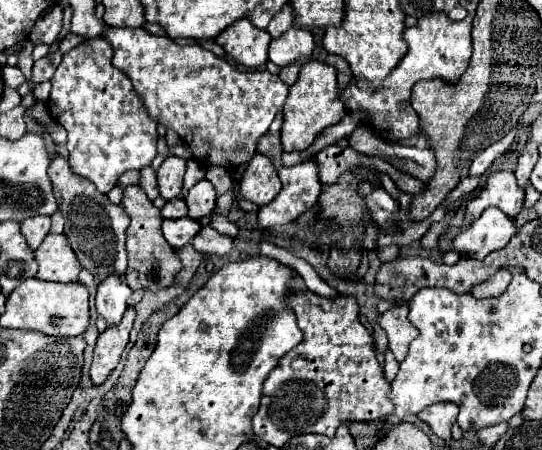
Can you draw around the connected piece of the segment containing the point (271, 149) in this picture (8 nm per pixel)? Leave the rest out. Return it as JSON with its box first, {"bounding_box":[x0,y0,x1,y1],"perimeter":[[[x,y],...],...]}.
{"bounding_box":[256,113,282,169],"perimeter":[[[278,113],[268,129],[266,135],[260,137],[256,151],[266,155],[276,169],[282,169],[282,145],[280,145],[280,127],[282,127],[282,113]]]}

